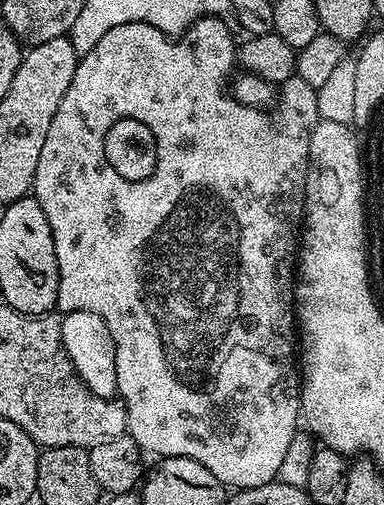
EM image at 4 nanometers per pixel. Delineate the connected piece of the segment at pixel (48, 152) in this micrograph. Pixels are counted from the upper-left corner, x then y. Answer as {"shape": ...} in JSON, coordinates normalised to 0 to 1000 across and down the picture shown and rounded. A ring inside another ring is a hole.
{"shape":[[[526,34],[510,46],[500,46],[477,67],[458,73],[427,69],[404,50],[380,46],[333,46],[331,50],[299,50],[299,57],[279,57],[268,65],[268,75],[247,87],[247,97],[219,103],[203,115],[195,152],[185,152],[185,168],[174,184],[164,184],[164,200],[154,200],[154,216],[143,224],[143,234],[133,238],[133,255],[122,255],[122,279],[112,279],[112,303],[102,303],[102,327],[91,333],[91,358],[86,360],[83,392],[112,406],[112,422],[122,422],[122,446],[133,446],[133,469],[143,485],[143,509],[154,525],[154,572],[148,574],[146,614],[159,620],[195,614],[237,614],[268,628],[279,640],[281,651],[299,675],[299,733],[307,741],[305,782],[313,796],[326,800],[331,818],[331,857],[365,881],[370,895],[388,893],[406,905],[487,905],[497,913],[518,913],[544,935],[549,945],[560,945],[576,954],[576,962],[589,968],[635,968],[643,964],[672,964],[695,960],[721,949],[727,937],[727,919],[747,897],[747,881],[758,881],[758,865],[768,865],[779,851],[779,832],[784,830],[784,745],[779,741],[779,703],[768,693],[768,523],[779,513],[779,467],[794,432],[794,360],[799,358],[799,327],[784,323],[789,315],[805,315],[805,273],[815,261],[815,250],[828,244],[826,234],[826,176],[799,168],[799,160],[779,154],[758,154],[745,164],[729,166],[716,198],[716,218],[721,232],[711,240],[698,226],[698,218],[674,212],[646,212],[622,200],[607,196],[604,186],[591,178],[591,166],[612,141],[617,125],[620,87],[607,87],[607,69],[596,63],[596,53],[586,48],[589,40],[576,34]],[[313,236],[349,236],[372,240],[393,263],[404,263],[404,287],[409,289],[409,325],[404,343],[372,358],[331,358],[289,335],[289,327],[273,309],[273,273],[279,255],[299,248],[299,240]]]}

